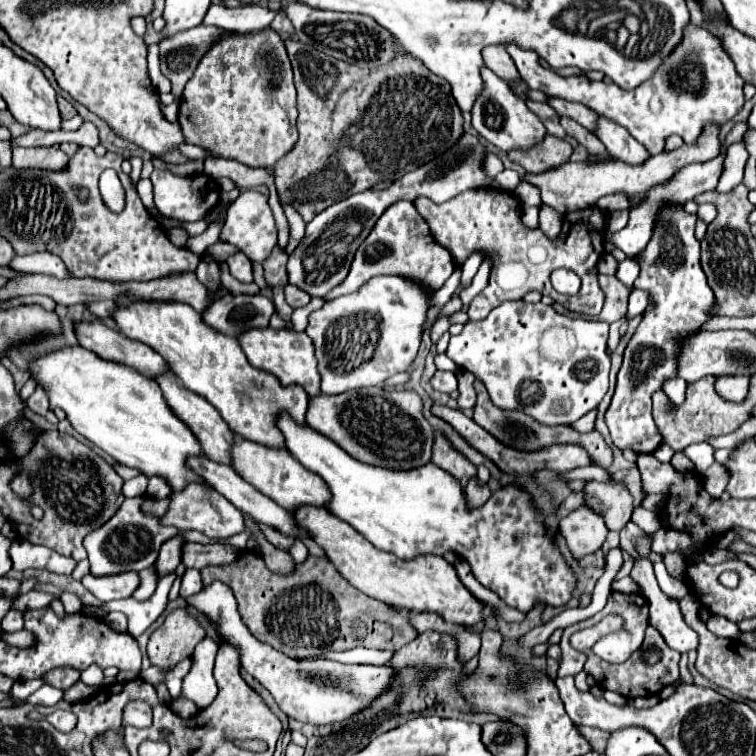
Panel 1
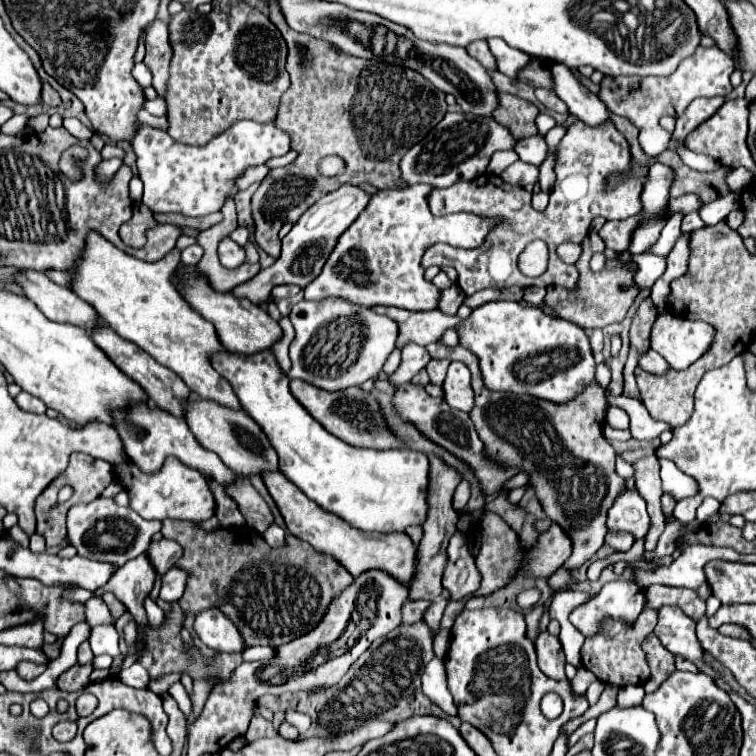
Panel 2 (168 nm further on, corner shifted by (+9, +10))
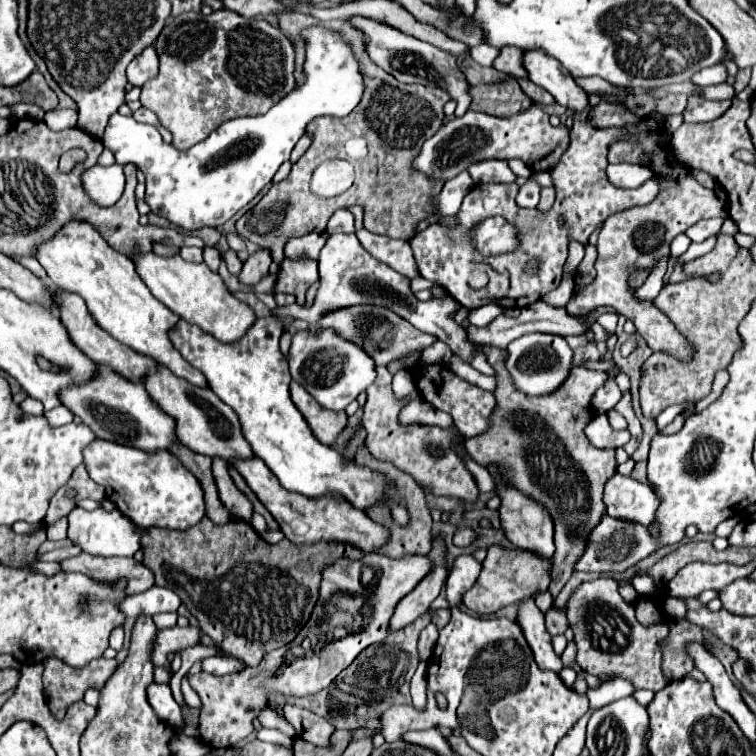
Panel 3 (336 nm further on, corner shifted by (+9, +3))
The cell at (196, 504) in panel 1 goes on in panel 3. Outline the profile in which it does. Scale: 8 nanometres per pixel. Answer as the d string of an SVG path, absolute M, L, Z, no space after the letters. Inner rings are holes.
M96 439L84 449L84 465L88 467L90 477L106 489L106 499L112 499L112 503L116 503L116 507L124 515L128 515L138 527L168 527L186 531L186 527L194 527L204 517L204 491L198 479L170 451L144 453L134 447Z

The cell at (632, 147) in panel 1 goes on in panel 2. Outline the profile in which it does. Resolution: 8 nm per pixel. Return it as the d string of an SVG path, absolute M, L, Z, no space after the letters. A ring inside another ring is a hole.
M552 62L550 64L550 74L552 74L552 88L558 98L562 98L568 106L568 112L574 114L578 120L584 120L584 124L596 126L608 120L608 110L606 104L592 94L574 74L566 64Z

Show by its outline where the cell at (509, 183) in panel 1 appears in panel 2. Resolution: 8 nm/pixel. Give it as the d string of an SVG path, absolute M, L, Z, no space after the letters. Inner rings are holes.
M530 136L516 144L516 152L518 152L520 160L524 160L526 164L540 166L548 156L548 146L542 136Z

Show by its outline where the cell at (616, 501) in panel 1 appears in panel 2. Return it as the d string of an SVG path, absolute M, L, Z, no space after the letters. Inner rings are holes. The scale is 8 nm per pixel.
M436 342L428 344L426 350L431 358L460 360L470 368L476 392L476 404L470 418L484 444L484 456L500 466L520 468L530 476L530 486L546 516L572 540L572 556L564 562L564 568L580 568L604 544L608 508L620 494L620 488L626 488L614 468L616 452L602 436L606 414L604 388L594 378L576 400L566 404L554 404L528 394L494 392L484 386L478 358L468 348L452 348Z

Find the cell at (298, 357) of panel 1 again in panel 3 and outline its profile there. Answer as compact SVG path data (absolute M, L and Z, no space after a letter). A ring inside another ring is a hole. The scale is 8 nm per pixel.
M146 253L134 259L136 271L148 285L152 295L160 299L168 309L180 315L184 321L198 325L202 331L210 333L220 343L236 343L248 333L248 327L256 323L256 313L246 303L238 301L222 283L218 273L212 273L206 263L188 263L178 255L168 259L156 253Z

